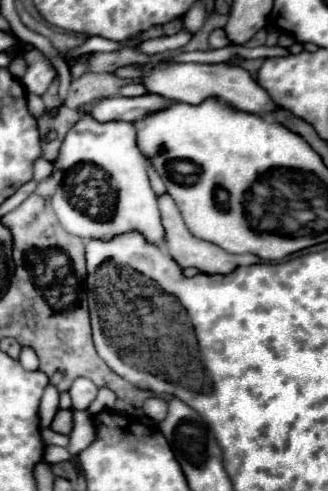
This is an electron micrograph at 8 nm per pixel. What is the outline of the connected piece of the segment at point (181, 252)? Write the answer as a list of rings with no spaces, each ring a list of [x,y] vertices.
[[[161,195],[159,197],[159,211],[161,211],[161,221],[163,221],[163,227],[165,227],[165,233],[167,233],[167,239],[163,243],[163,249],[181,265],[181,267],[195,267],[199,269],[201,273],[207,273],[207,275],[225,275],[225,273],[231,273],[233,269],[241,267],[241,265],[255,265],[259,263],[261,259],[257,255],[251,255],[251,253],[243,253],[243,255],[233,255],[233,253],[227,253],[225,249],[209,243],[209,241],[201,241],[197,237],[193,237],[193,233],[189,233],[175,201],[169,197],[169,195]]]

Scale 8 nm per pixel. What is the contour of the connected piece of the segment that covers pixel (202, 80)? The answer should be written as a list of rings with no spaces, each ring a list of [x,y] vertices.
[[[161,61],[155,67],[151,67],[141,77],[141,81],[149,89],[149,93],[157,93],[157,95],[171,99],[171,101],[183,101],[183,103],[197,105],[207,97],[219,97],[239,111],[271,113],[275,109],[267,91],[261,89],[261,85],[241,65],[231,65],[231,63],[163,63]]]

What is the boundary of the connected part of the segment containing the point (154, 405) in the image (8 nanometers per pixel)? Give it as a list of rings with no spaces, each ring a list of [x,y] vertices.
[[[149,397],[143,405],[143,411],[145,411],[145,415],[149,415],[153,421],[159,423],[167,415],[167,401],[159,399],[159,397]]]

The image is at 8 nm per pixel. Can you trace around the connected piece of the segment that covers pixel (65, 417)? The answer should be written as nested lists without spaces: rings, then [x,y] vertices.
[[[71,409],[59,411],[59,413],[55,415],[55,419],[53,419],[51,429],[57,431],[57,433],[65,433],[65,435],[71,433],[71,429],[73,429],[73,411],[71,411]]]

